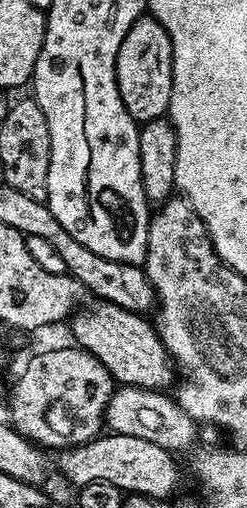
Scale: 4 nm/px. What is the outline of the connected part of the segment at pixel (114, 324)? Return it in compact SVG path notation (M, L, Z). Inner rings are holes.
M95 299L70 318L70 325L71 337L75 340L72 342L86 353L92 353L119 385L160 391L172 388L171 376L174 378L177 373L173 358L159 337L158 329L144 314L125 311L125 307Z

